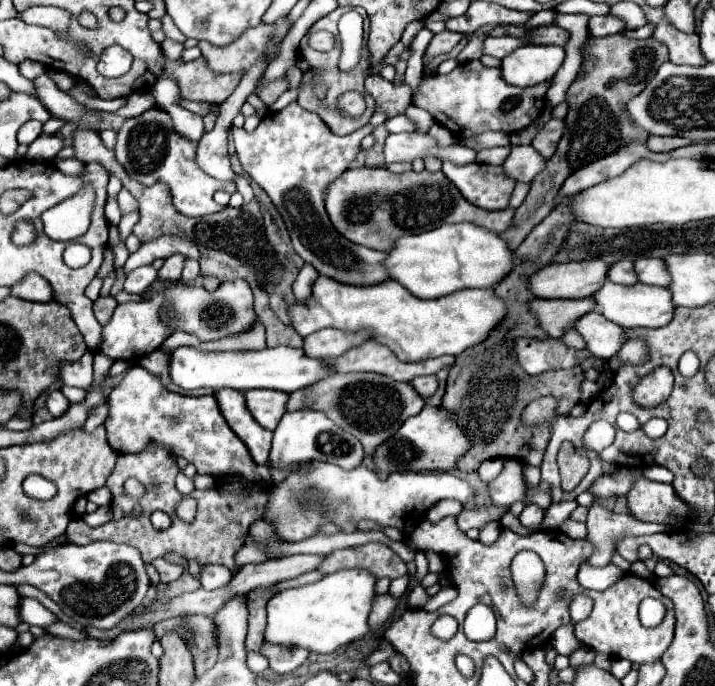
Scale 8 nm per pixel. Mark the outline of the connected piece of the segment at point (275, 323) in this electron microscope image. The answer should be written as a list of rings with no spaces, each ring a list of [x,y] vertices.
[[[77,130],[75,138],[73,138],[73,148],[75,148],[75,158],[84,164],[97,162],[101,166],[105,166],[105,170],[109,174],[115,174],[123,188],[127,188],[139,202],[139,222],[135,224],[133,232],[137,234],[137,238],[141,242],[149,242],[155,240],[159,236],[171,234],[171,236],[179,236],[185,240],[191,240],[203,254],[203,274],[211,274],[217,276],[221,282],[225,280],[245,280],[255,296],[255,312],[259,316],[259,320],[263,322],[265,330],[267,330],[267,346],[291,346],[291,348],[301,348],[303,338],[297,336],[297,332],[293,332],[291,326],[281,324],[281,320],[275,314],[267,314],[267,298],[271,296],[271,292],[277,288],[277,284],[283,278],[283,268],[277,260],[275,250],[271,248],[267,236],[265,236],[265,228],[263,228],[263,214],[259,208],[259,202],[253,200],[249,204],[243,204],[241,208],[231,208],[227,206],[225,210],[217,212],[217,214],[209,214],[203,218],[187,218],[183,214],[179,214],[173,204],[171,204],[171,196],[169,196],[169,188],[165,188],[165,184],[153,184],[153,186],[145,186],[139,184],[137,180],[133,180],[117,162],[115,152],[109,150],[97,132],[91,130]]]

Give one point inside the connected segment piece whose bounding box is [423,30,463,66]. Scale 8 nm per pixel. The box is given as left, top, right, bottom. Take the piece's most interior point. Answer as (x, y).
(444, 42)

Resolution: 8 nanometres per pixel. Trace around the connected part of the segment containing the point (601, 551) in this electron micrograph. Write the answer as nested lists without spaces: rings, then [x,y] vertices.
[[[593,504],[587,516],[587,540],[593,544],[593,554],[589,562],[593,566],[607,566],[617,552],[617,542],[625,536],[645,536],[657,532],[657,528],[665,528],[661,524],[647,524],[633,516],[615,514],[605,510],[603,506]]]

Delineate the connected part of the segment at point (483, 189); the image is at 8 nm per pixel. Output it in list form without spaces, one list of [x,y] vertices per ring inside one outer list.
[[[443,160],[443,174],[459,188],[459,192],[483,210],[503,210],[515,188],[513,180],[505,180],[501,166],[491,164],[465,164],[457,166]]]

